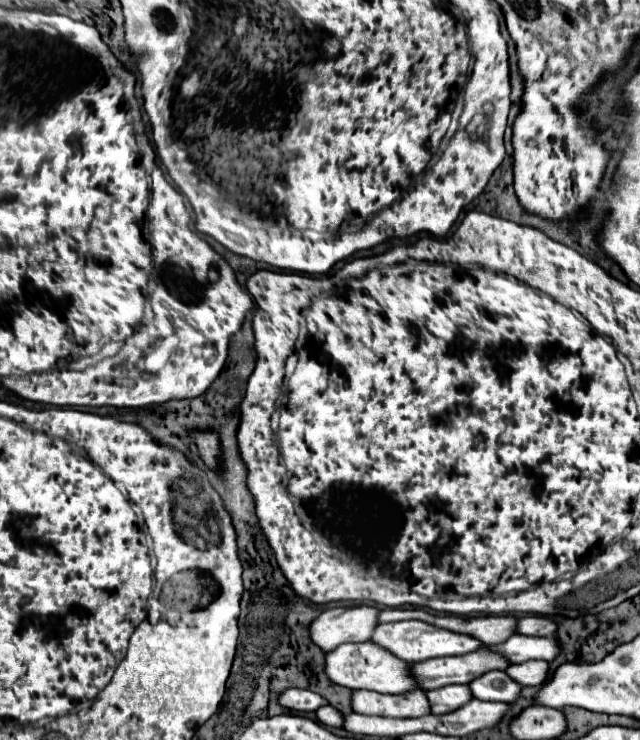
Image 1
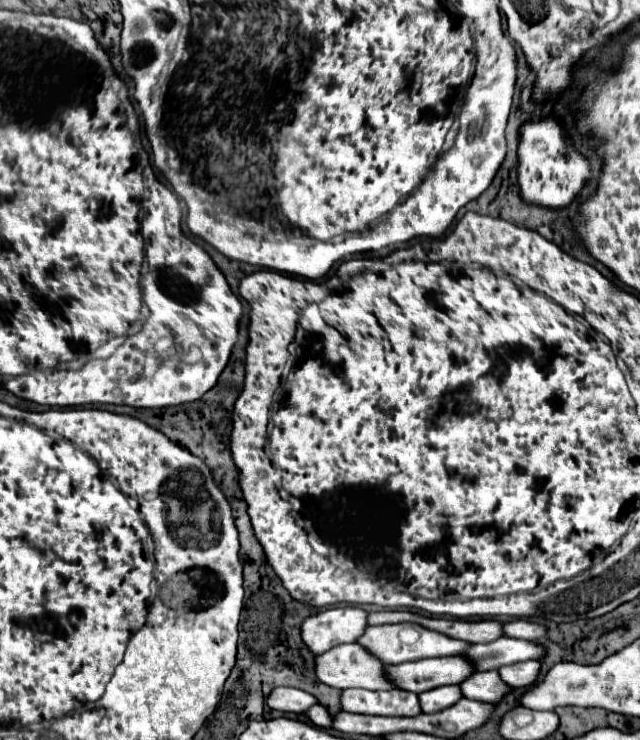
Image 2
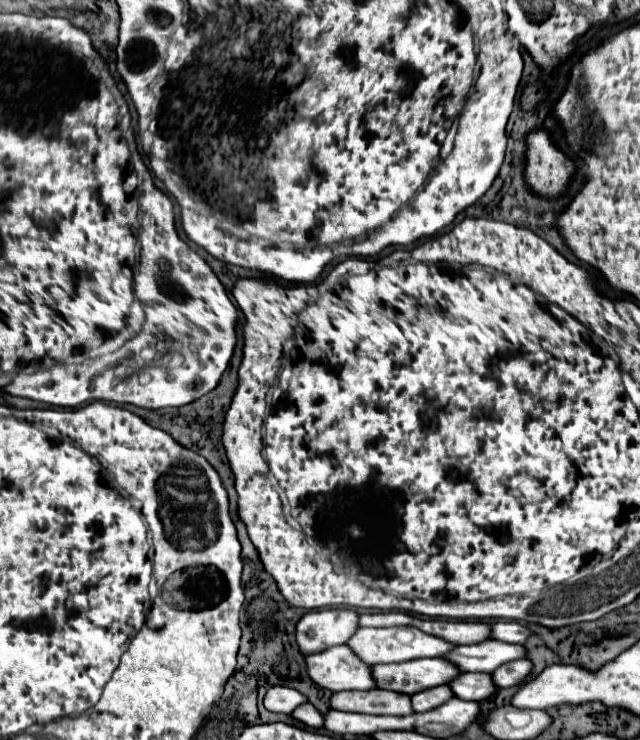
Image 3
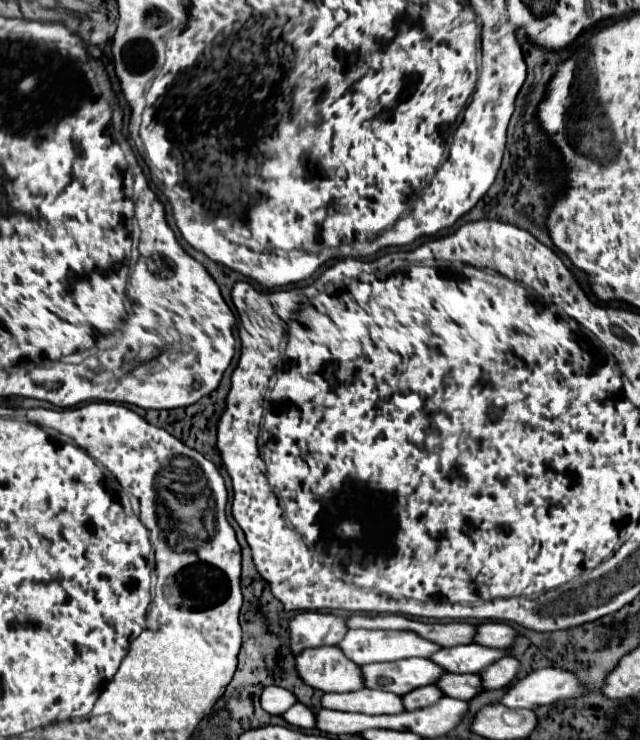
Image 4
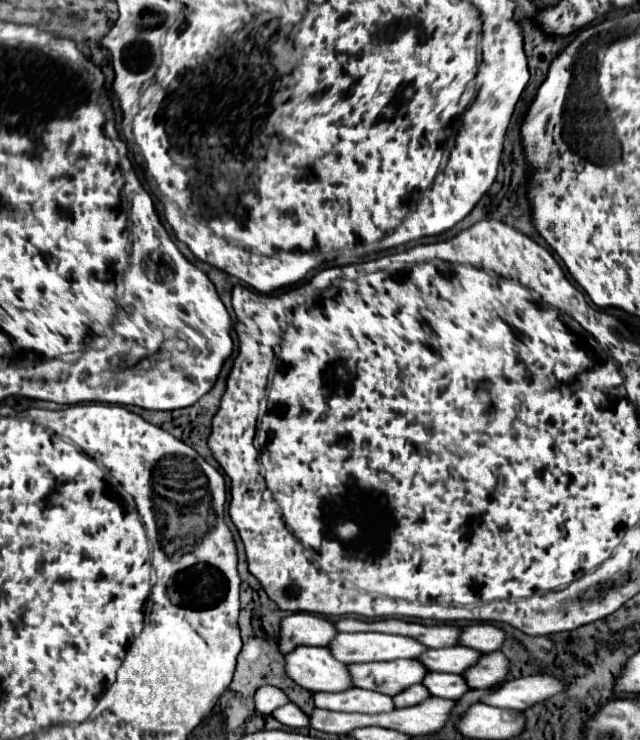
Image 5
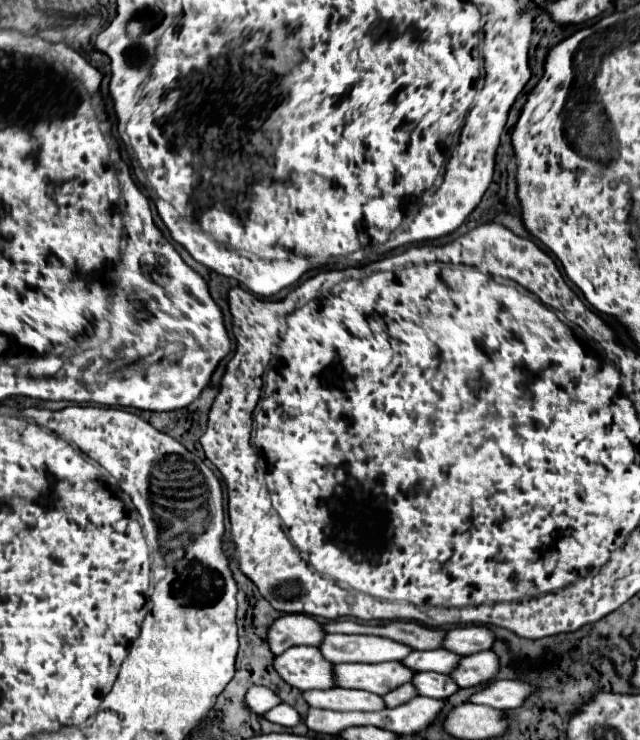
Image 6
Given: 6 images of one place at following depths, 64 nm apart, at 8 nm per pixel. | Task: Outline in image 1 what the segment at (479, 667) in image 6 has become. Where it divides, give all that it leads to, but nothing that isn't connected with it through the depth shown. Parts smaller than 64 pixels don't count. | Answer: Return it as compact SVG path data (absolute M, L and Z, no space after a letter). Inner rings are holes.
M528 660L524 664L512 664L506 672L510 678L524 686L540 686L548 680L550 664L544 660Z

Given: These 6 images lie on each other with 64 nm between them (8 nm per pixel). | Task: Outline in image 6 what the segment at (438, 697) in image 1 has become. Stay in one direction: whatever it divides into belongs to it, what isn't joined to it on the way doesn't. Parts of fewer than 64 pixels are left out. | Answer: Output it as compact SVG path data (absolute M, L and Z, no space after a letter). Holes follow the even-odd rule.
M402 684L400 688L388 692L388 694L384 696L384 700L386 700L386 706L388 706L388 708L396 708L396 706L406 704L408 700L412 700L412 696L416 696L416 694L418 694L418 692L416 692L416 688L414 688L412 684Z

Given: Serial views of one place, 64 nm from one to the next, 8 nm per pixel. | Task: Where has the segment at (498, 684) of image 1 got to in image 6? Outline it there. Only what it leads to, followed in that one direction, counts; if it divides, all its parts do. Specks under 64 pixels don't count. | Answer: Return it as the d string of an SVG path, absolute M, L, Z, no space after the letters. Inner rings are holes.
M418 672L412 684L416 686L420 696L438 698L438 700L440 698L446 700L460 690L460 686L454 684L454 680L448 674L438 674L438 672Z

